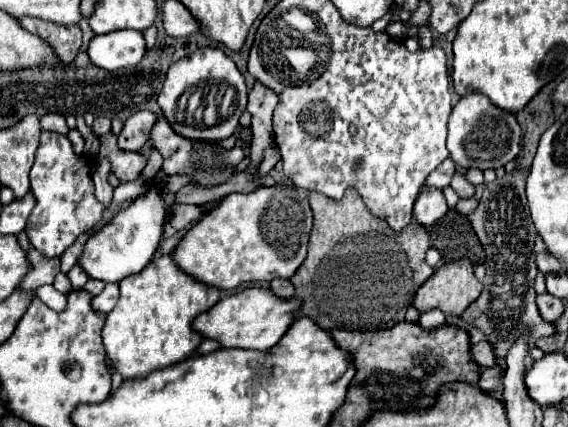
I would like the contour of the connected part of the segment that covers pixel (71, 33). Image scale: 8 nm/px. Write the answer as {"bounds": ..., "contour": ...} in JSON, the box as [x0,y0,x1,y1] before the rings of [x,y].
{"bounds":[17,20,81,66],"contour":[[[17,20],[19,26],[31,30],[31,34],[47,40],[51,50],[55,52],[61,66],[69,66],[81,48],[81,28],[79,24],[71,24],[71,28],[63,28],[59,24],[51,24],[45,20]]]}

